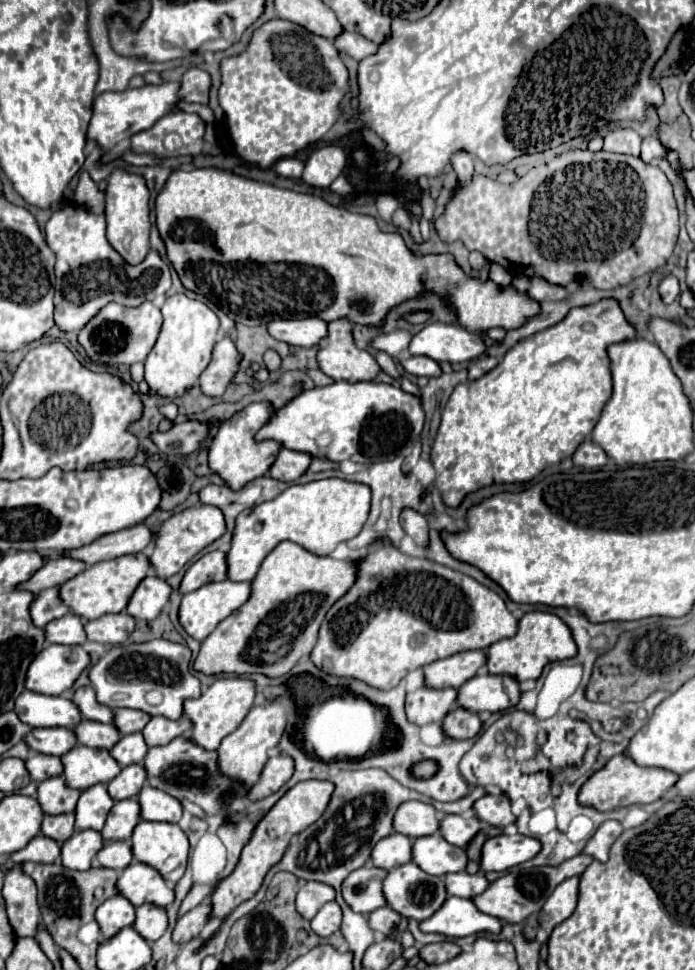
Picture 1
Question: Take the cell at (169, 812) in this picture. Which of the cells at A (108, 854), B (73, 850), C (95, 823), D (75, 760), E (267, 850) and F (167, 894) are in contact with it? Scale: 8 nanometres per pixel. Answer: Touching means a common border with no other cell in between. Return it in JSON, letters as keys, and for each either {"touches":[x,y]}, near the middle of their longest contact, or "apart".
{"A":"apart","B":"apart","C":"apart","D":"apart","E":"apart","F":"apart"}

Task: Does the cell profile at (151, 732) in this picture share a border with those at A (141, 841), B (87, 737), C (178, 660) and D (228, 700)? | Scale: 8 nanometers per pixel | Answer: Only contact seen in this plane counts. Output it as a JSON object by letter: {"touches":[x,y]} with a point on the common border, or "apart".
{"A":"apart","B":"apart","C":{"touches":[167,717]},"D":{"touches":[191,722]}}

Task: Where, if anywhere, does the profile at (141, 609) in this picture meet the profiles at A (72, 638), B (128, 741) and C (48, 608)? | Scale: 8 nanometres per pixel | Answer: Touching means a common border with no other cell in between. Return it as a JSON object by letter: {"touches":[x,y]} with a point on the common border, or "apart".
{"A":"apart","B":"apart","C":"apart"}

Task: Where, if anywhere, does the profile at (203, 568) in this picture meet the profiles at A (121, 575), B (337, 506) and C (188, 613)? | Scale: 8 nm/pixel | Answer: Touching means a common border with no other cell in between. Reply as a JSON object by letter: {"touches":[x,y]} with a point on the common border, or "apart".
{"A":"apart","B":{"touches":[227,565]},"C":{"touches":[205,584]}}

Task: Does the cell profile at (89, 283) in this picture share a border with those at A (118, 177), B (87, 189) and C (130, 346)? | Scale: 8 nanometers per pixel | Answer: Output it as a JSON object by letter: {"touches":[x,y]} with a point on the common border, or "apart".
{"A":{"touches":[117,250]},"B":{"touches":[86,208]},"C":{"touches":[117,304]}}

